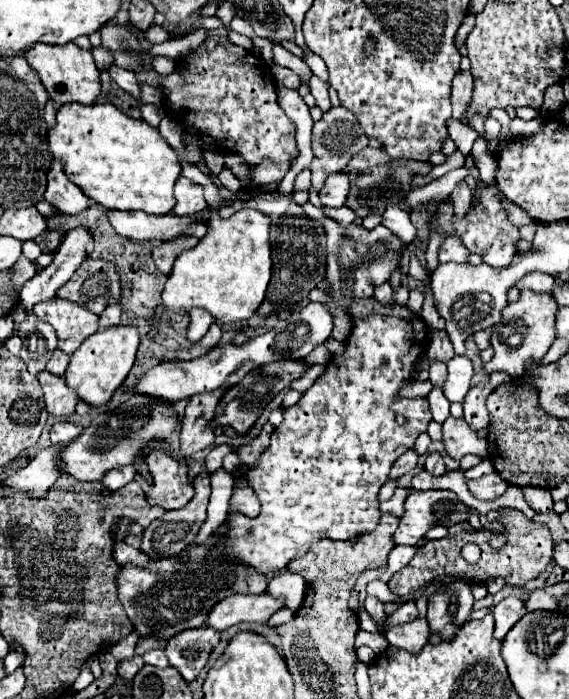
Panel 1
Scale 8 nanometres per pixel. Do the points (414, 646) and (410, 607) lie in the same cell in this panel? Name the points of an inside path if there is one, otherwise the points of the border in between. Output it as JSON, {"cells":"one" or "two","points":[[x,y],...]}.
{"cells":"two","points":[[385,627],[413,622],[414,620],[417,620],[419,617]]}

